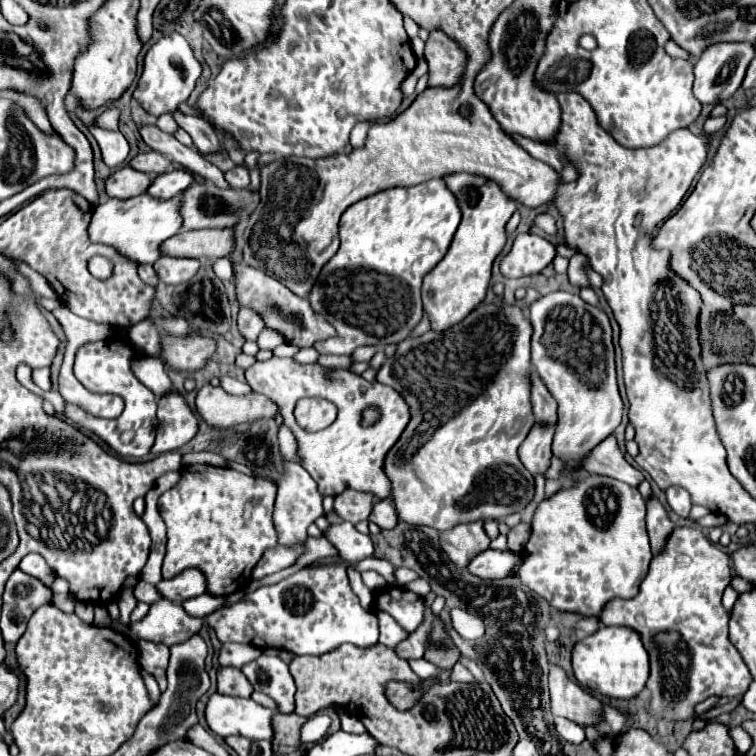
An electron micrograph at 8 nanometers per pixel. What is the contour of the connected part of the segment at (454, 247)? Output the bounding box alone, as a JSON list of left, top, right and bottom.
[422,174,516,332]

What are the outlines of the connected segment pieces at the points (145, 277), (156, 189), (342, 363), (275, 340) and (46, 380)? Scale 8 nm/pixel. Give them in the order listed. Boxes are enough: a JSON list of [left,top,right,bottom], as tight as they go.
[[138,264,158,286],[146,168,194,200],[318,356,350,368],[258,328,284,348],[32,368,50,390]]

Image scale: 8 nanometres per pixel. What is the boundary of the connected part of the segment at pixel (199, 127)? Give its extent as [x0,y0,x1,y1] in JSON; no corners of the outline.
[172,110,222,154]

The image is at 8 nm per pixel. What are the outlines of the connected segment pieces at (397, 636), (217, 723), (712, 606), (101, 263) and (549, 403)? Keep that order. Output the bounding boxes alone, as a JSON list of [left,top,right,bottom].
[[376,610,408,646],[206,692,273,740],[600,526,752,722],[88,256,112,278],[532,374,558,426]]

